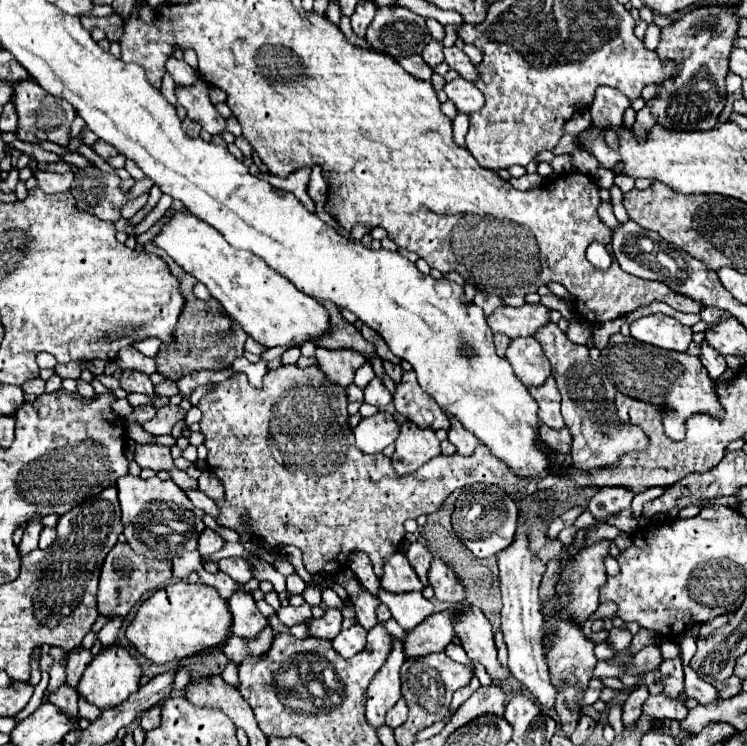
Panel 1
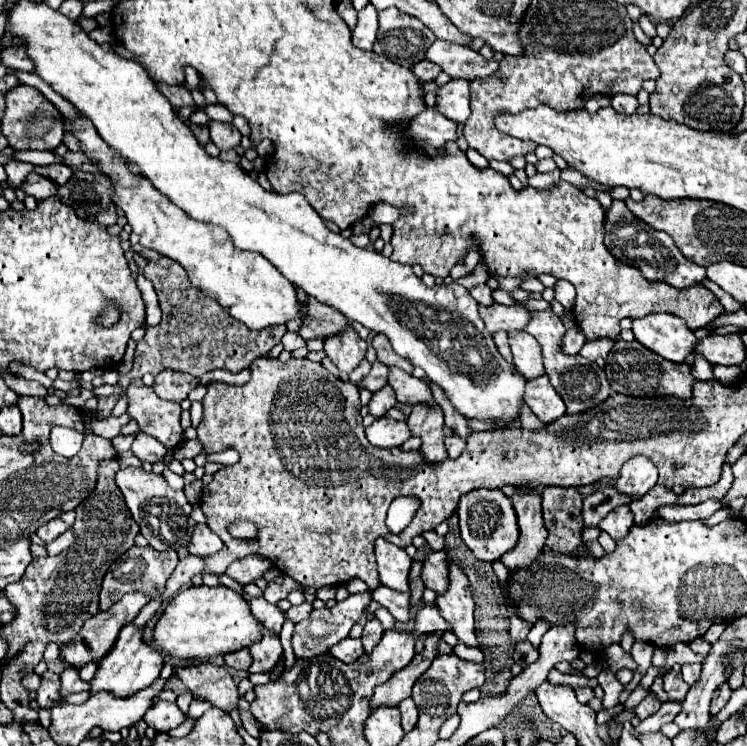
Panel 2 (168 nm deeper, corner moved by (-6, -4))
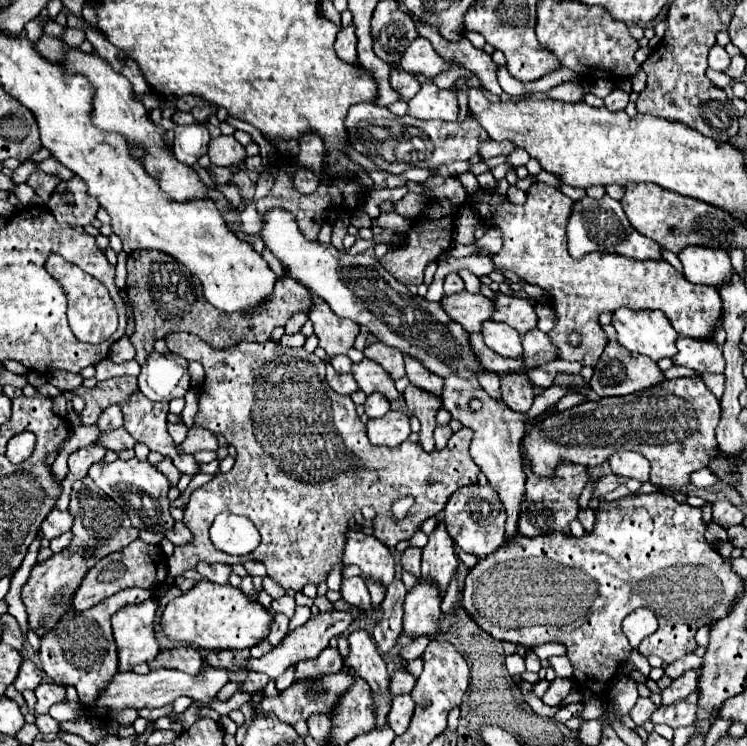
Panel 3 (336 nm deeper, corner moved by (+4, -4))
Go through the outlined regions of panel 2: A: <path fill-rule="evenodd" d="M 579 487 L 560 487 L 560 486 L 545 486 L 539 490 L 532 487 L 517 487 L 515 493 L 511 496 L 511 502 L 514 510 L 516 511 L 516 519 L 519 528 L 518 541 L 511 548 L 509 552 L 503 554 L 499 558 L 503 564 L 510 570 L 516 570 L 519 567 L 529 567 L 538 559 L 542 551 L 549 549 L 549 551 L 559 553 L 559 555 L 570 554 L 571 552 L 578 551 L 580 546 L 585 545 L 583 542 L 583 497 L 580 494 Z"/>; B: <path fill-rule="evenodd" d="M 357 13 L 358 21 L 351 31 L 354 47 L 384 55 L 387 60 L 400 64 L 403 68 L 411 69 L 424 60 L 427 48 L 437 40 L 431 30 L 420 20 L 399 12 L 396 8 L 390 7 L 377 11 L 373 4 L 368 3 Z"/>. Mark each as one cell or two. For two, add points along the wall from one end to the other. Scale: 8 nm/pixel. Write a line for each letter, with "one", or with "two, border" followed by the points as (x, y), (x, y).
A: two, border (540, 490), (541, 518), (547, 532), (544, 542), (546, 547)
B: two, border (379, 11), (377, 14), (378, 26), (376, 36), (372, 45), (373, 50)

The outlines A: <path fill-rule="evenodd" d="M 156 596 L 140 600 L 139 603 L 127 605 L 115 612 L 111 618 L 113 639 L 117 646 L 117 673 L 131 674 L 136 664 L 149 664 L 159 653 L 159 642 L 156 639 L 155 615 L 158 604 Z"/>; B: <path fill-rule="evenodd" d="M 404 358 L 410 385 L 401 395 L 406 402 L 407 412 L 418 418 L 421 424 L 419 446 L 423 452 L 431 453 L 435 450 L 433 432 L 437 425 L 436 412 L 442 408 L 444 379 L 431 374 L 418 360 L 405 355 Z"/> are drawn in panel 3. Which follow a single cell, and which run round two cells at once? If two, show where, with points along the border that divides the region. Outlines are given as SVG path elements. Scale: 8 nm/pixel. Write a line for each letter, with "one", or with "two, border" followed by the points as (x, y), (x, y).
A: one
B: two, border (410, 385), (412, 384), (420, 390), (427, 391), (441, 398)

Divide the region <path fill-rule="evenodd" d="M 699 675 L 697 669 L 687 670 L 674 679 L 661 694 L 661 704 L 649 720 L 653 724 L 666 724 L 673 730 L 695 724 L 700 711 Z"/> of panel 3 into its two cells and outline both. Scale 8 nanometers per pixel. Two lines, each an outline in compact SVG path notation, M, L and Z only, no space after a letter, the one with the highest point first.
M697 669L687 670L683 676L674 679L672 684L661 694L661 704L659 707L667 708L672 704L687 699L697 687L699 687L699 675Z
M696 689L691 695L687 696L687 699L680 700L676 704L672 704L671 707L661 708L658 706L649 720L653 724L666 724L673 730L695 724L698 711L700 711L699 699L700 691Z

